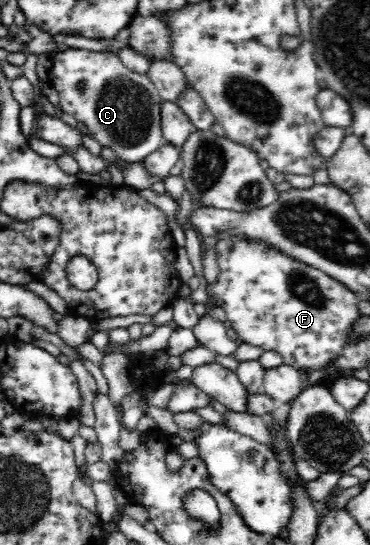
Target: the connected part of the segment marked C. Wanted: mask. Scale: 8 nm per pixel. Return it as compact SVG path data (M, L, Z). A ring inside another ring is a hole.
M70 47L50 57L53 62L53 71L49 74L48 81L58 91L59 109L62 113L71 115L75 121L85 123L99 145L113 149L123 162L139 164L166 143L161 127L162 97L151 78L129 72L121 63L117 53ZM79 83L85 83L85 91L81 93L77 91Z

